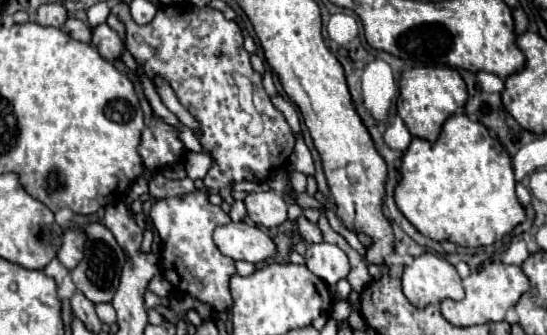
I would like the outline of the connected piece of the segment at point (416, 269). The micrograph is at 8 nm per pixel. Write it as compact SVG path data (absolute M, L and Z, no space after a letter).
M434 253L414 257L414 261L404 267L402 291L416 309L438 305L442 299L464 299L462 281L454 265Z

